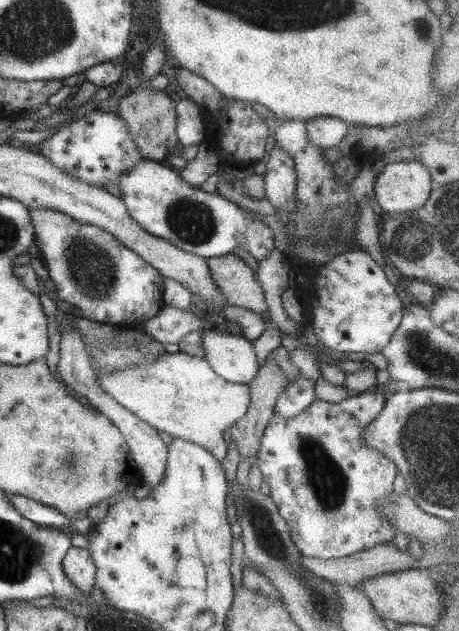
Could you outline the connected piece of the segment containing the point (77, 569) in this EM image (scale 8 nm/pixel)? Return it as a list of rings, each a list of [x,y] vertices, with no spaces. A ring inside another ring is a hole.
[[[72,546],[62,560],[63,575],[83,594],[89,594],[94,584],[95,566],[84,548]]]

